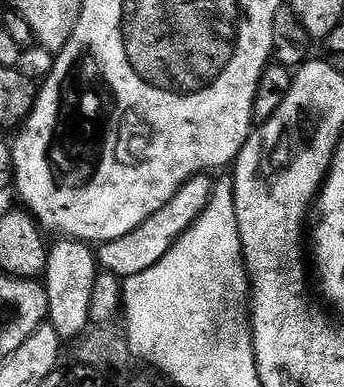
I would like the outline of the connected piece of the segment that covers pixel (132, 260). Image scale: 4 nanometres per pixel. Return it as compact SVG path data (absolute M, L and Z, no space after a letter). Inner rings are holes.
M209 174L193 175L190 180L164 205L164 209L156 209L148 221L136 225L132 233L124 233L124 237L116 237L112 241L101 244L97 248L96 258L103 272L117 275L125 281L136 273L144 273L144 269L152 269L168 249L179 239L192 224L198 220L200 213L208 205L211 193L214 192L215 180Z

